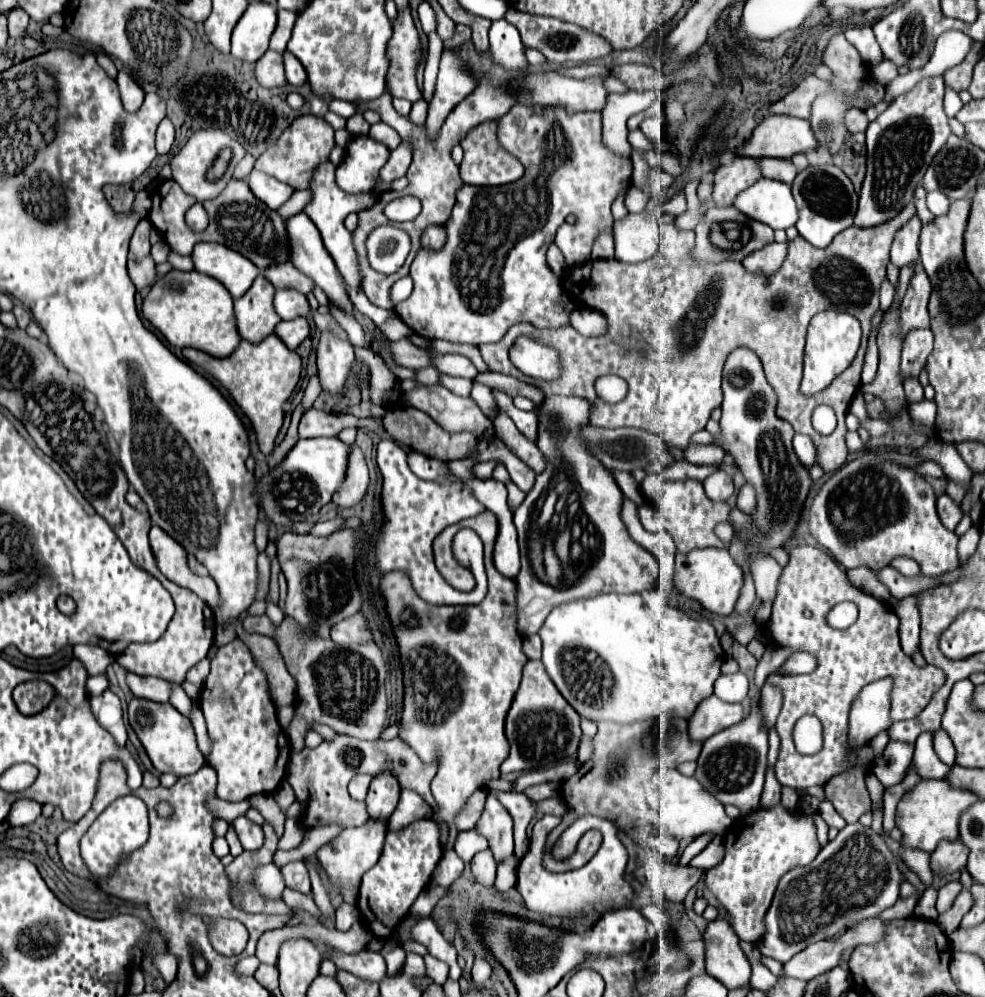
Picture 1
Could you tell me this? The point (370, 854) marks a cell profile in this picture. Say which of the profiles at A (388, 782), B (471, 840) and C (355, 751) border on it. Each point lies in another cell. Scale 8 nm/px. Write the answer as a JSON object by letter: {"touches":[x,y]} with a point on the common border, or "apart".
{"A":{"touches":[378,818]},"B":"apart","C":{"touches":[357,825]}}

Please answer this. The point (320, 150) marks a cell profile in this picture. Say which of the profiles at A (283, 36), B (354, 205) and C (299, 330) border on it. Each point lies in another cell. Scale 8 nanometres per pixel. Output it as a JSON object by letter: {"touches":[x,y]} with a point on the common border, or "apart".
{"A":"apart","B":{"touches":[315,172]},"C":"apart"}

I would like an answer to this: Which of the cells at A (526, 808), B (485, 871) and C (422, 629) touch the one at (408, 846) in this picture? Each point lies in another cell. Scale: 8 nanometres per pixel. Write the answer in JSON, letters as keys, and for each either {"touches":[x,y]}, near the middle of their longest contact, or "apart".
{"A":"apart","B":"apart","C":{"touches":[439,833]}}

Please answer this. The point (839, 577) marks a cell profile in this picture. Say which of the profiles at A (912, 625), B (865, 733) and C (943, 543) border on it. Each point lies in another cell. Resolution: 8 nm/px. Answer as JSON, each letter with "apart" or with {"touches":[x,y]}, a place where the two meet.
{"A":{"touches":[899,635]},"B":{"touches":[850,710]},"C":{"touches":[829,554]}}

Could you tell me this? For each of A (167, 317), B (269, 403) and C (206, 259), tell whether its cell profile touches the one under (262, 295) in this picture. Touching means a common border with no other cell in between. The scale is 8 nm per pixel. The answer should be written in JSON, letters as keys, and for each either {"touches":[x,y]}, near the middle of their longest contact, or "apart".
{"A":{"touches":[235,320]},"B":{"touches":[259,341]},"C":{"touches":[248,288]}}

